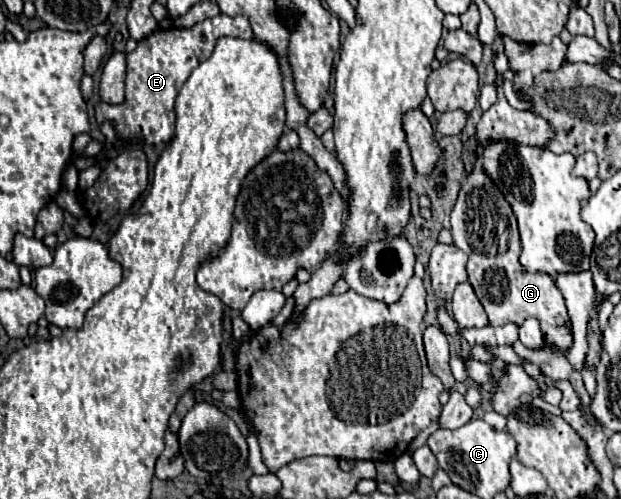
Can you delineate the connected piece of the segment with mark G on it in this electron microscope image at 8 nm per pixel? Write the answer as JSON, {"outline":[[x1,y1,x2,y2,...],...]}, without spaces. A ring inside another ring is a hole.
{"outline":[[475,166,469,176,461,182,461,192,457,204,451,212,451,234,453,242,459,250,469,256,467,274,469,282,483,304,491,326,517,324,521,326,529,316,539,316,541,332,555,346,569,350,573,344,571,330,567,328,569,316,559,288,553,278,545,272,527,272,519,264,519,230,517,220,511,212,509,202,503,194,493,186,489,176]]}

